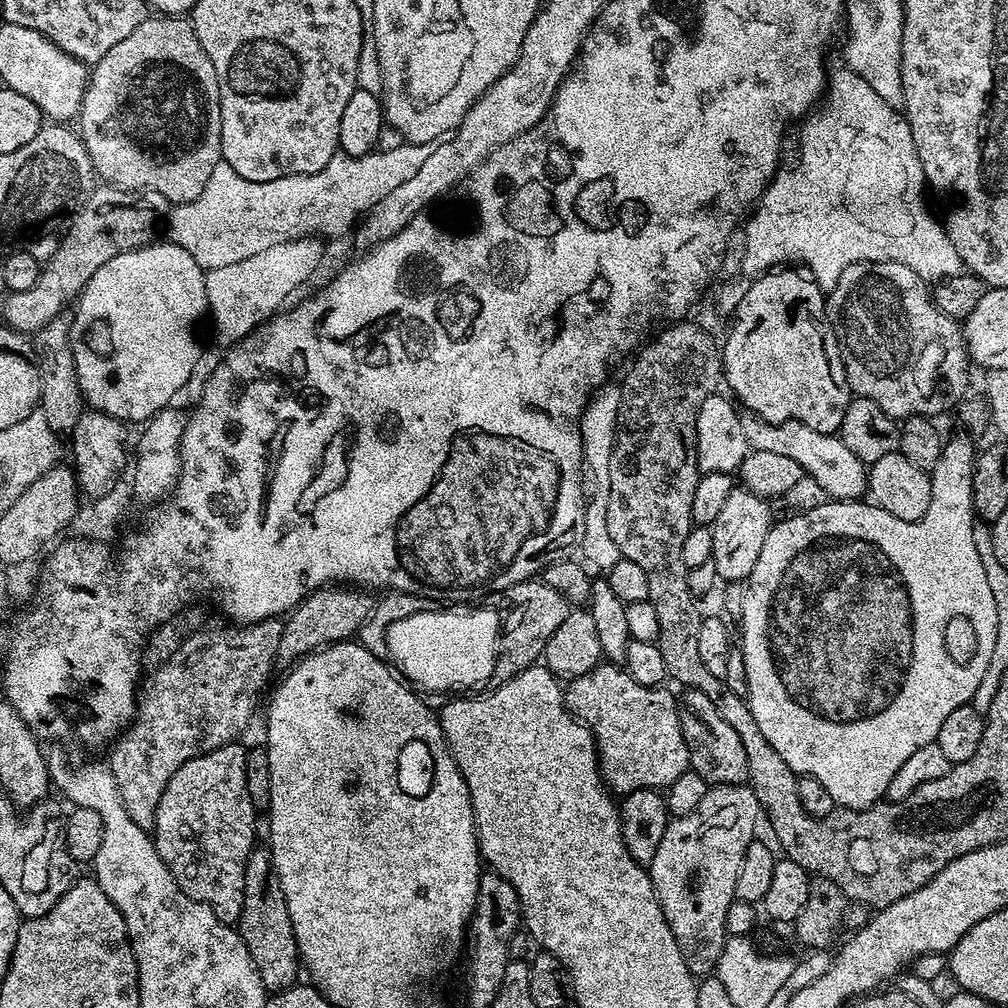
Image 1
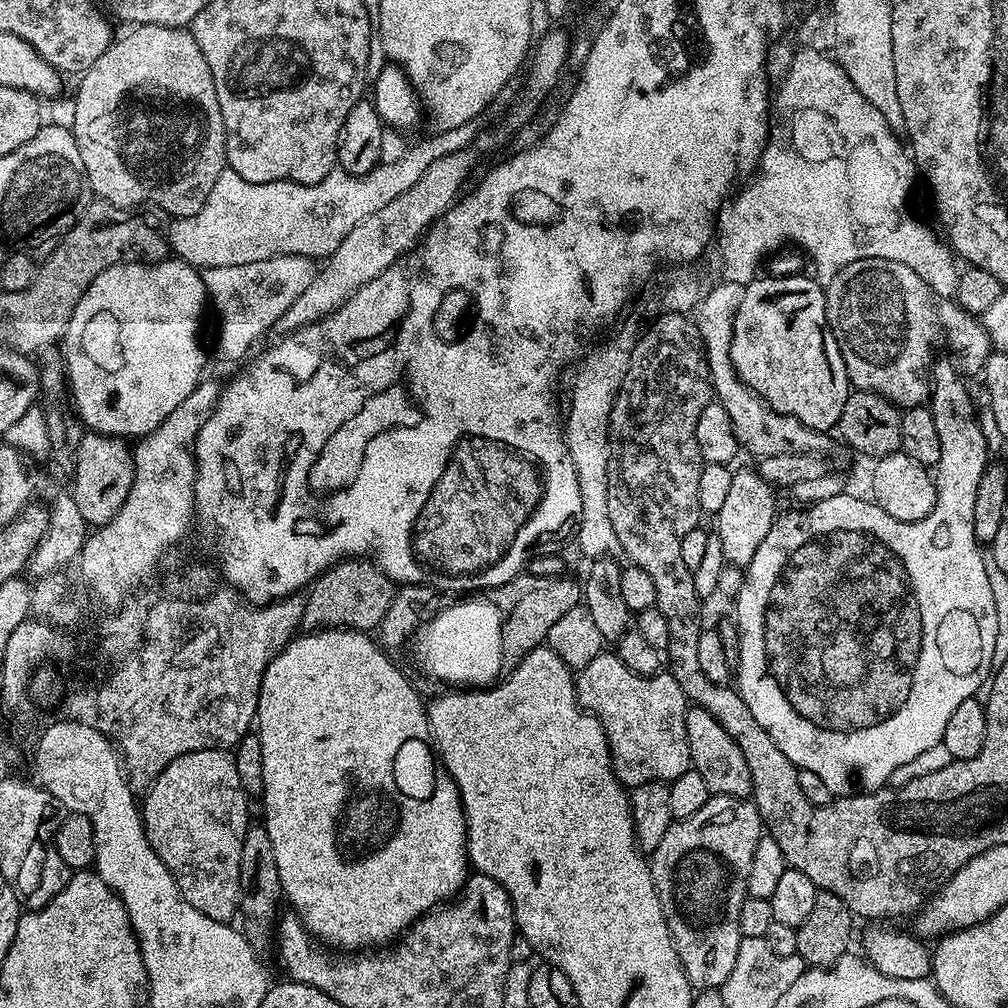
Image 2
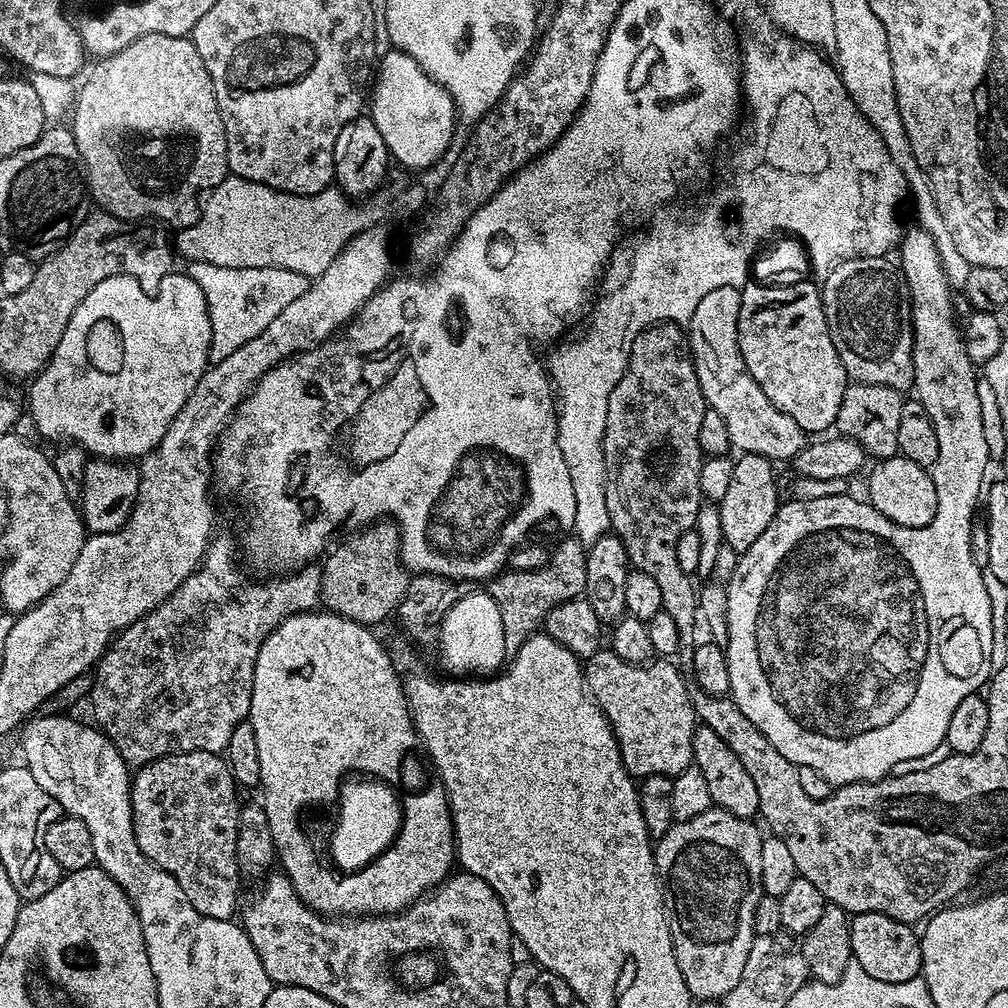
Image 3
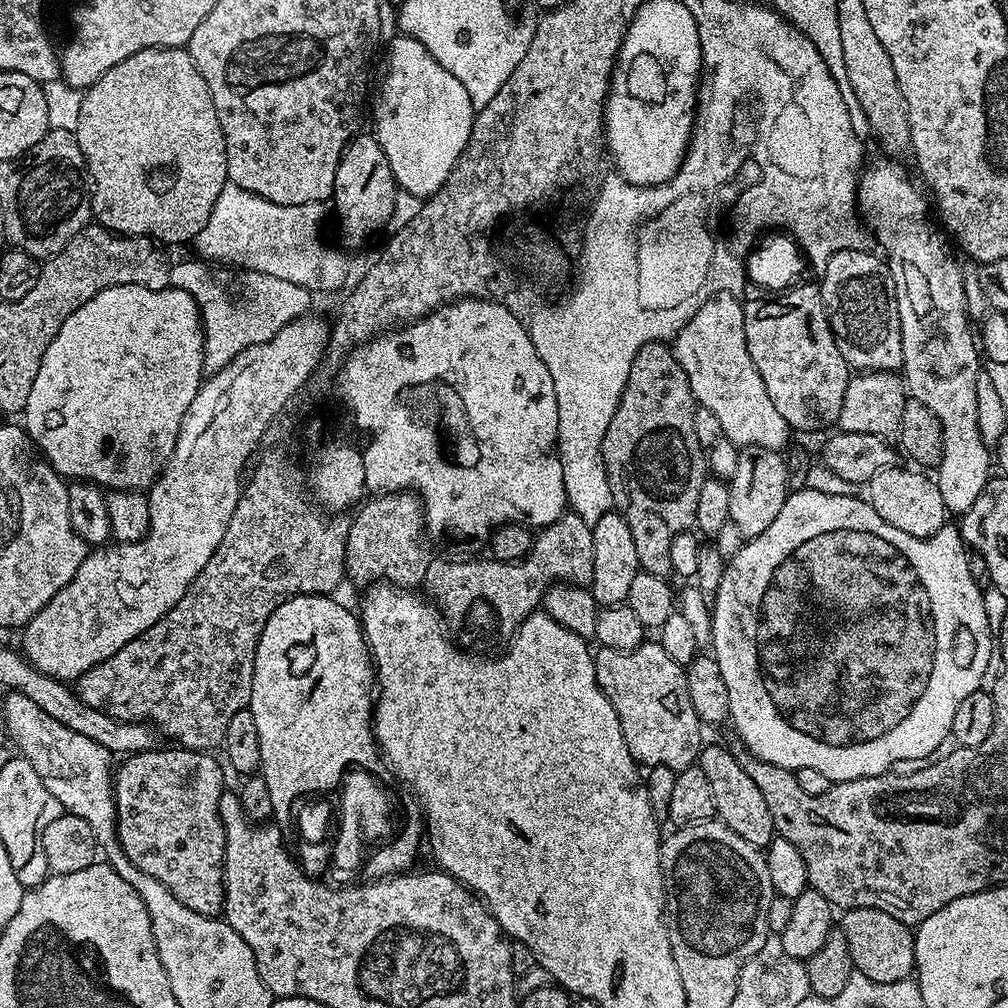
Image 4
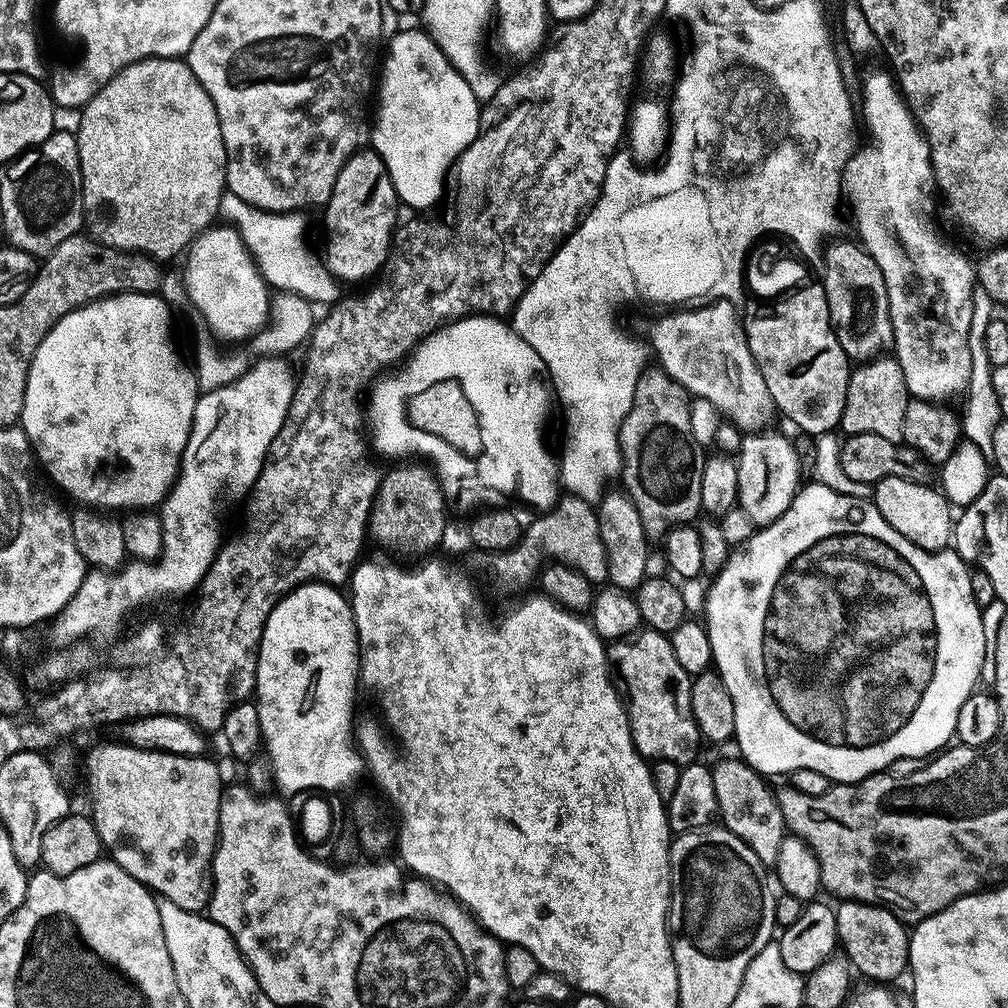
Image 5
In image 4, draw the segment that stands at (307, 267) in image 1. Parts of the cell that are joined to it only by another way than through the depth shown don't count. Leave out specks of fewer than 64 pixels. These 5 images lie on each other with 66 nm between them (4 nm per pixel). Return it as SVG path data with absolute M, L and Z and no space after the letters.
M196 258L172 264L169 285L190 293L196 301L202 323L202 351L204 354L204 372L220 372L234 358L252 345L272 340L282 326L309 313L312 300L311 292L286 279L261 272L248 272L242 284L246 292L244 304L234 304L224 292L217 280L208 270L209 265Z

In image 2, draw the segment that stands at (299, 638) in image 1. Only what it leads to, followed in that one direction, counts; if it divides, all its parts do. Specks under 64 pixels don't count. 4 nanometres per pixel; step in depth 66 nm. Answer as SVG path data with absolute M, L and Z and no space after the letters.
M371 559L341 560L320 573L307 589L303 627L308 630L346 627L353 632L371 633L379 629L397 589L393 580Z

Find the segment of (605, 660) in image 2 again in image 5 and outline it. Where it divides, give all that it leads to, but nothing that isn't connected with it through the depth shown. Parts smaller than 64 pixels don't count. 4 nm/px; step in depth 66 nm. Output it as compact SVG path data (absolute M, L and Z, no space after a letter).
M644 630L631 638L609 643L606 651L618 680L620 675L632 741L641 756L652 762L669 760L681 766L693 763L702 737L690 706L692 677L674 658L671 639L665 633Z

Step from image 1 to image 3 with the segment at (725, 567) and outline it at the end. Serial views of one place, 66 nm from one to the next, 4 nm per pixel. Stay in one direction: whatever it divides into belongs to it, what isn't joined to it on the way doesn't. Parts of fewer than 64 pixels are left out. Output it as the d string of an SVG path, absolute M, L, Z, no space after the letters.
M741 455L735 461L730 474L730 486L726 496L718 502L722 518L723 543L742 553L772 524L782 497L776 493L776 476L772 473L773 461L764 456Z

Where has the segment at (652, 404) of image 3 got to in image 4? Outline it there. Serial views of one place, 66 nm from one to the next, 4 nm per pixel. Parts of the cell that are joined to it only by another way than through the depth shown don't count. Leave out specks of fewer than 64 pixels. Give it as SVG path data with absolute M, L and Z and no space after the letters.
M667 343L646 344L632 359L618 410L614 410L610 426L606 426L602 454L615 511L626 518L630 534L634 534L634 546L638 550L641 569L667 577L673 571L670 546L674 538L689 531L696 523L698 494L706 479L706 449L698 442L698 434L694 434L694 414L698 405L690 390L690 382L676 361L675 351L664 344Z

